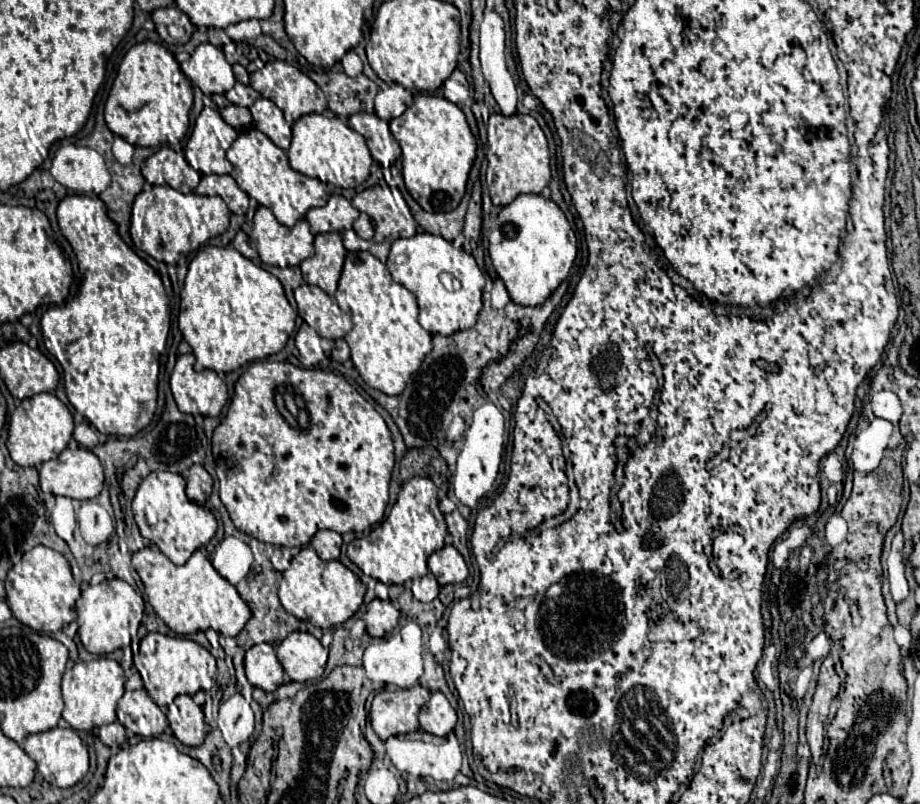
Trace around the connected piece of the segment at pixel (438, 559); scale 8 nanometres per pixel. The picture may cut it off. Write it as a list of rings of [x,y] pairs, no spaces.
[[[444,546],[428,558],[428,570],[436,576],[440,586],[460,584],[468,576],[468,566],[454,546]]]

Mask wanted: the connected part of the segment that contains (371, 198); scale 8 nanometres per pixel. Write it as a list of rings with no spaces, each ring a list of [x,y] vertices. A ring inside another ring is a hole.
[[[372,186],[372,188],[366,188],[366,190],[358,192],[352,198],[354,208],[358,208],[360,212],[364,212],[370,218],[376,220],[376,234],[374,234],[374,238],[370,242],[364,242],[364,246],[360,246],[360,250],[372,252],[382,262],[386,262],[388,252],[390,252],[390,246],[392,246],[392,242],[396,238],[410,238],[410,236],[414,236],[418,232],[416,220],[412,218],[412,213],[401,193],[397,191],[394,194],[396,194],[396,197],[392,194],[388,186]]]

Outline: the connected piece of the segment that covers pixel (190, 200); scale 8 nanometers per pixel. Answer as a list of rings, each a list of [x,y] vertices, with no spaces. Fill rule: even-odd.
[[[150,186],[134,200],[130,234],[134,246],[150,254],[158,262],[180,264],[182,260],[194,256],[198,248],[214,236],[226,232],[230,224],[230,210],[220,196],[200,196],[200,194],[182,194],[170,186]]]

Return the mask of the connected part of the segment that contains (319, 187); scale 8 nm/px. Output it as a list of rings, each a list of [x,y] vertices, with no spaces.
[[[248,128],[240,132],[240,136],[234,140],[230,150],[226,152],[226,158],[234,166],[232,176],[238,182],[238,186],[250,198],[258,200],[258,204],[270,208],[276,220],[288,228],[294,226],[310,208],[324,206],[328,202],[328,192],[324,184],[318,178],[308,178],[292,170],[288,164],[286,152],[256,128]]]

